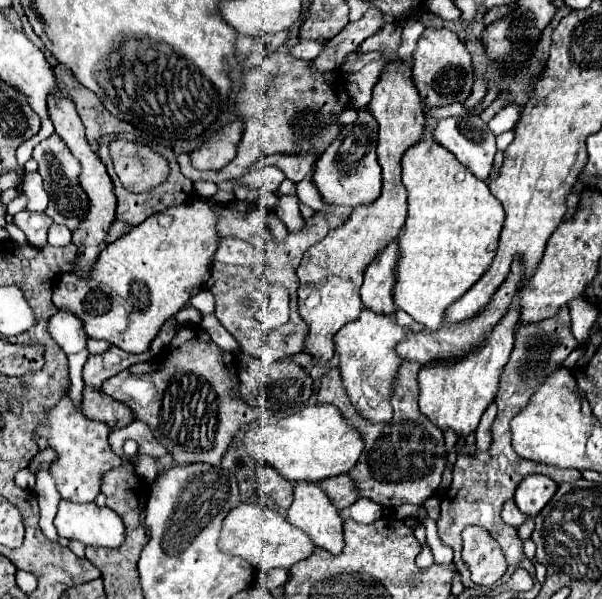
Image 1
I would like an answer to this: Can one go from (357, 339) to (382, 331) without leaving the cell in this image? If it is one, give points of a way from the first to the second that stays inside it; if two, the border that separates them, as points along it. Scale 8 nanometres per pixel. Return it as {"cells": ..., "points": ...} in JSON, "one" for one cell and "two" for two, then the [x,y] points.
{"cells":"one","points":[[378,340]]}

